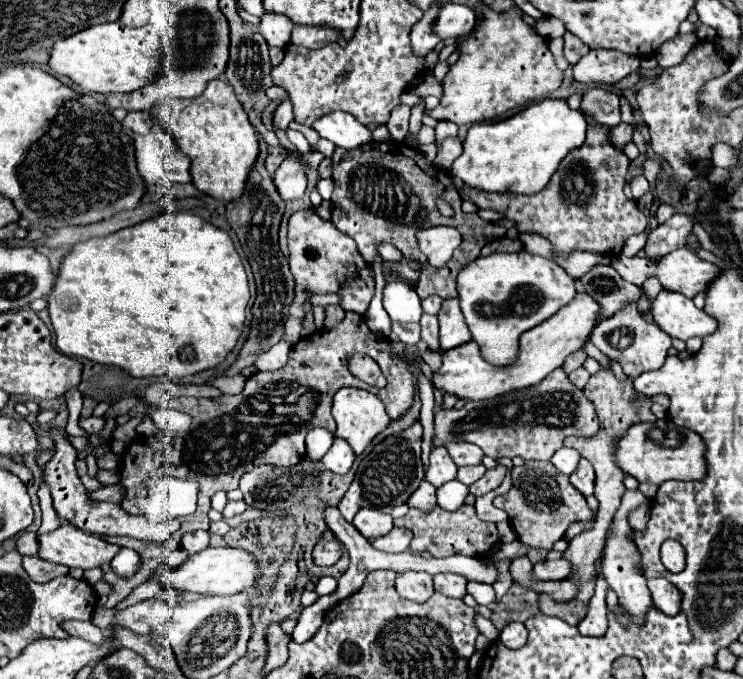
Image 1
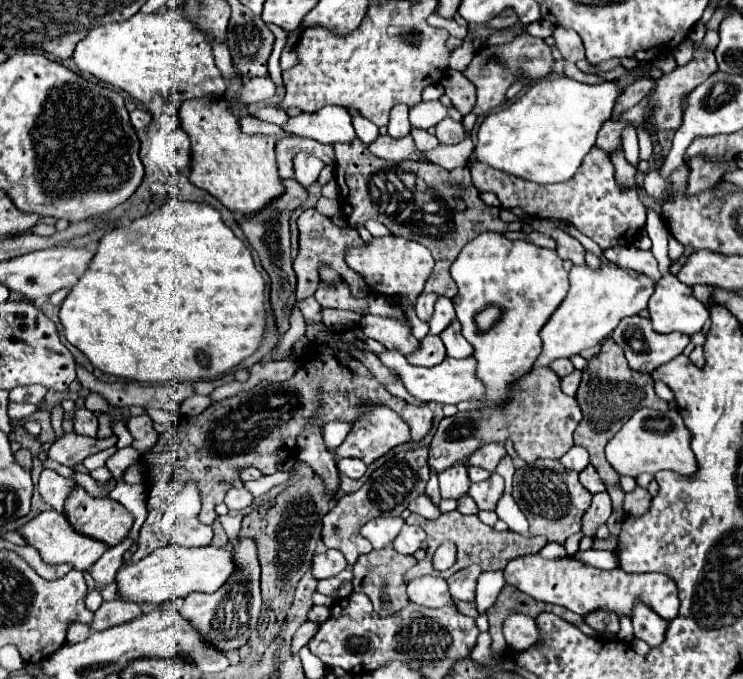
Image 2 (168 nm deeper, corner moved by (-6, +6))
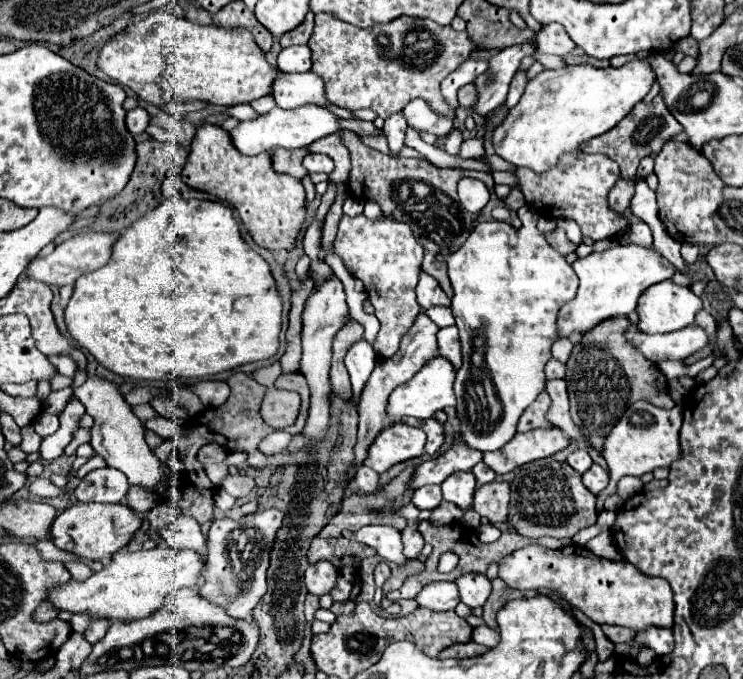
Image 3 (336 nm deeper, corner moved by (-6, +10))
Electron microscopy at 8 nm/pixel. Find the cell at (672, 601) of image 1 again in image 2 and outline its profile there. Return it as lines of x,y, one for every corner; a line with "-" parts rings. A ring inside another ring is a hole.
531,554
531,556
513,558
505,566
503,574
505,574
507,584
519,588
521,592
525,592
541,602
565,606
579,616
585,616
597,608
605,608
615,614
631,616
631,606
633,606
635,598
643,600
667,622
673,620
679,612
679,590
675,588
675,582
671,582
671,578
667,578
665,574
659,574
659,572
627,574
619,568
599,570
593,566
585,566
573,558
545,560
539,554

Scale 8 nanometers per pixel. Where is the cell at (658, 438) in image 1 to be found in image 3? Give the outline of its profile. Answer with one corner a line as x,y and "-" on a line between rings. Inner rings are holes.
649,402
631,404
623,418
615,424
603,444
603,458
609,468
610,481
608,486
596,496
596,508
602,509
607,496
616,493
617,482
623,476
643,476
645,472
653,472
655,468
669,466
681,456
679,448
679,428
683,420
683,408
675,406
671,410
657,408

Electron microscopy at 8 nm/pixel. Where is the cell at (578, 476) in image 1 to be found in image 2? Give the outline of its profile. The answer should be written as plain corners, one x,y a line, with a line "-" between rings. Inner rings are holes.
591,464
579,474
579,480
581,480
581,484
583,484
591,494
597,494
597,492
603,492
603,490
605,490
605,484
601,482
597,470
595,470

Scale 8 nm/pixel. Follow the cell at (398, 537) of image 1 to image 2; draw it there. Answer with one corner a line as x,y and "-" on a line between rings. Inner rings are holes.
405,524
399,536
393,540
393,548
399,554
413,554
415,550
421,548
421,542
425,540
425,532
419,526
409,526

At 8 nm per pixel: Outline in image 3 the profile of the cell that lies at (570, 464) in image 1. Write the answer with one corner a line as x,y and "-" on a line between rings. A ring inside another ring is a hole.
579,448
579,450
575,450
573,454
569,454
569,458
567,458
567,464
569,464
571,468
575,468
579,474
583,474
583,472
587,472
587,470
591,468
593,460
591,460
591,456
587,454
587,450

